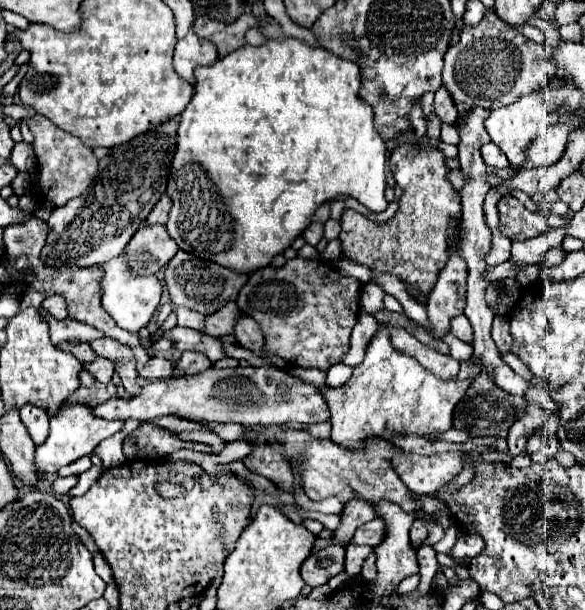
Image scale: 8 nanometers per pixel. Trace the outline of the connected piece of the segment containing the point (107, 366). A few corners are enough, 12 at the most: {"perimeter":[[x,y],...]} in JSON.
{"perimeter":[[97,357],[85,365],[97,381],[107,385],[113,377],[113,363]]}

